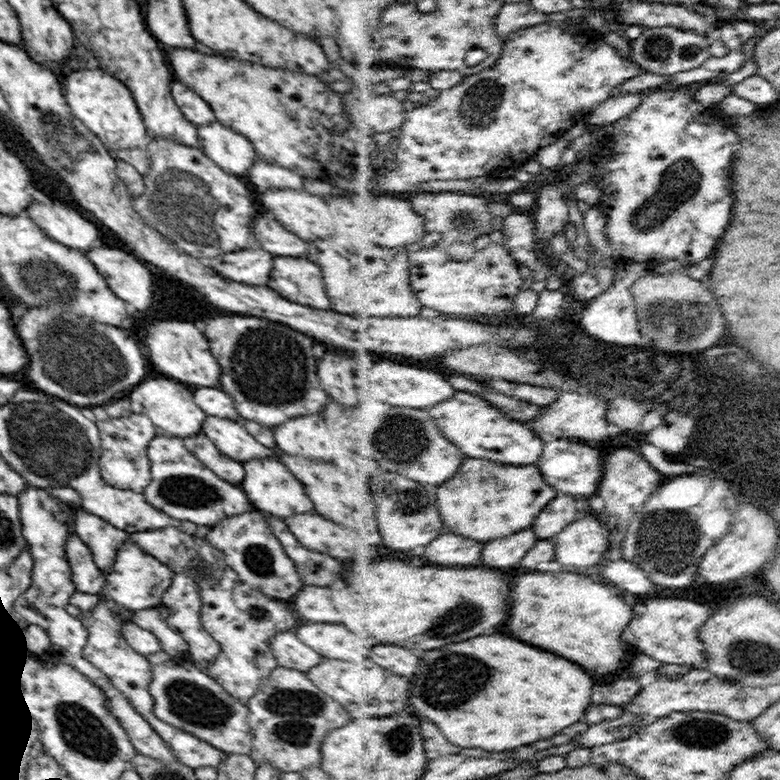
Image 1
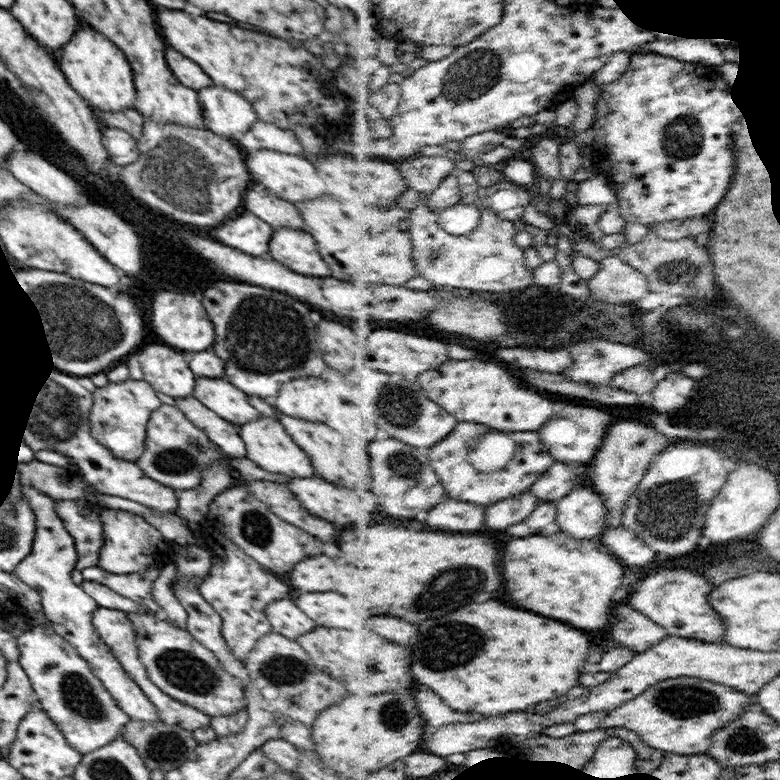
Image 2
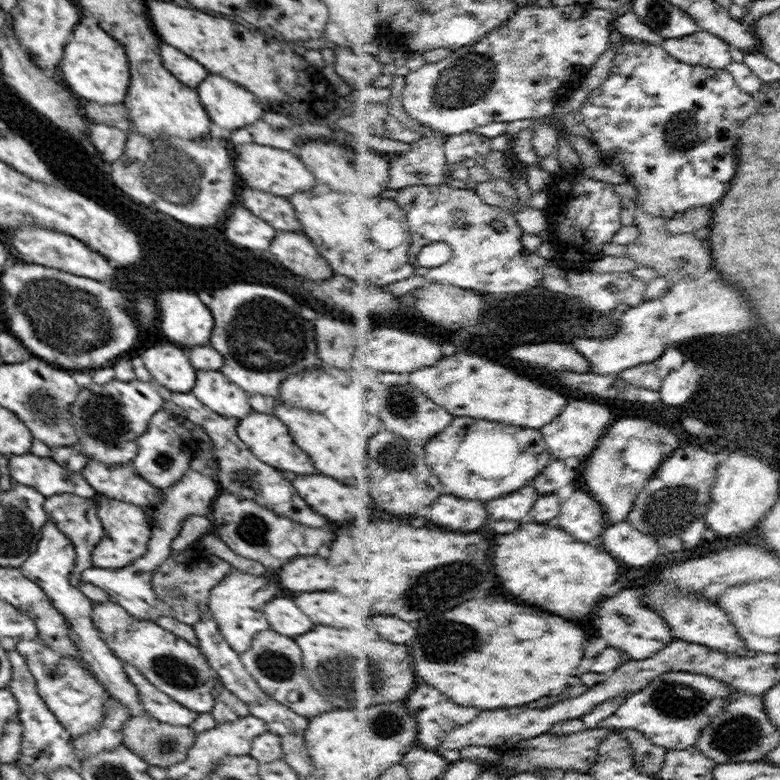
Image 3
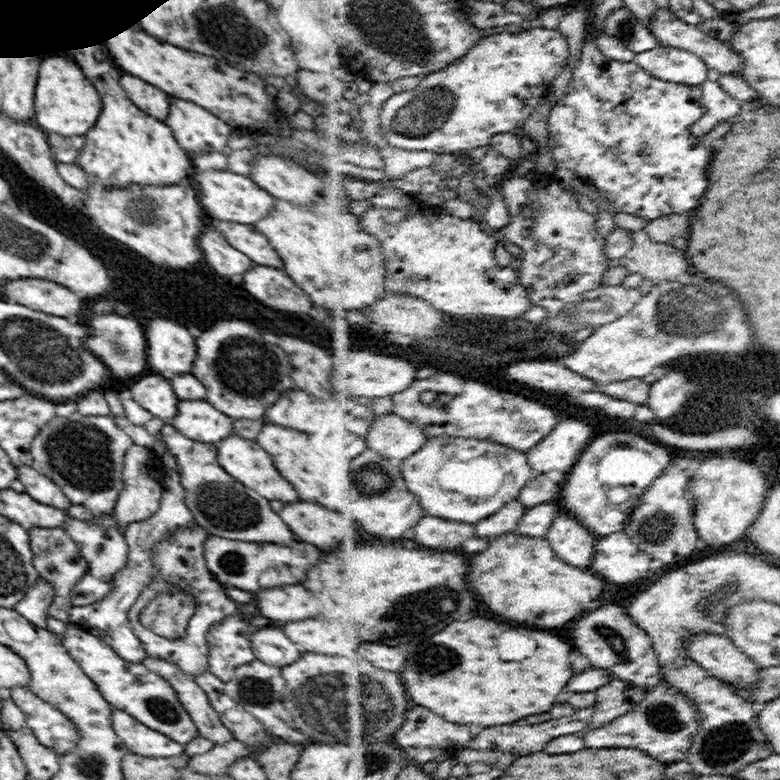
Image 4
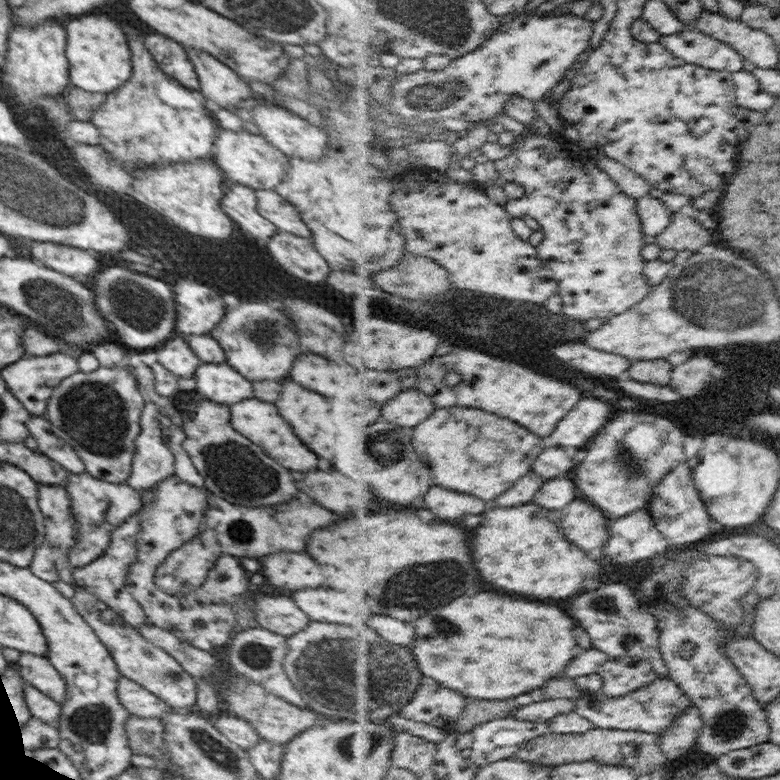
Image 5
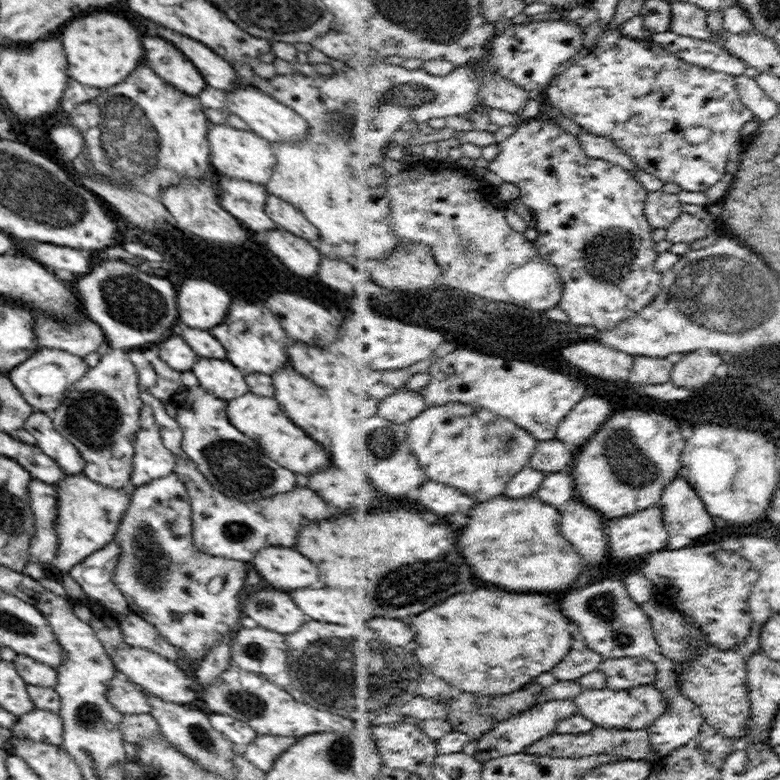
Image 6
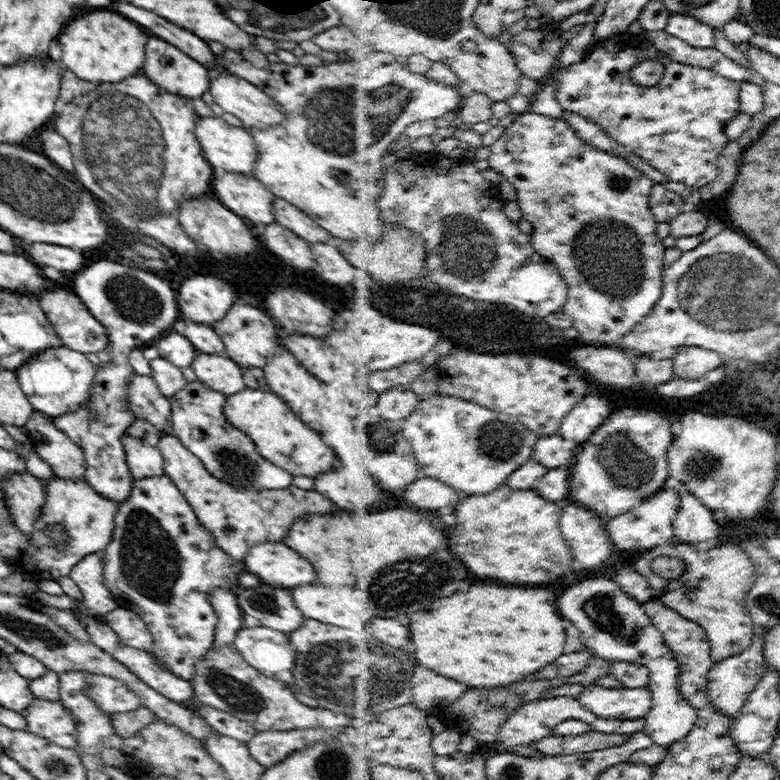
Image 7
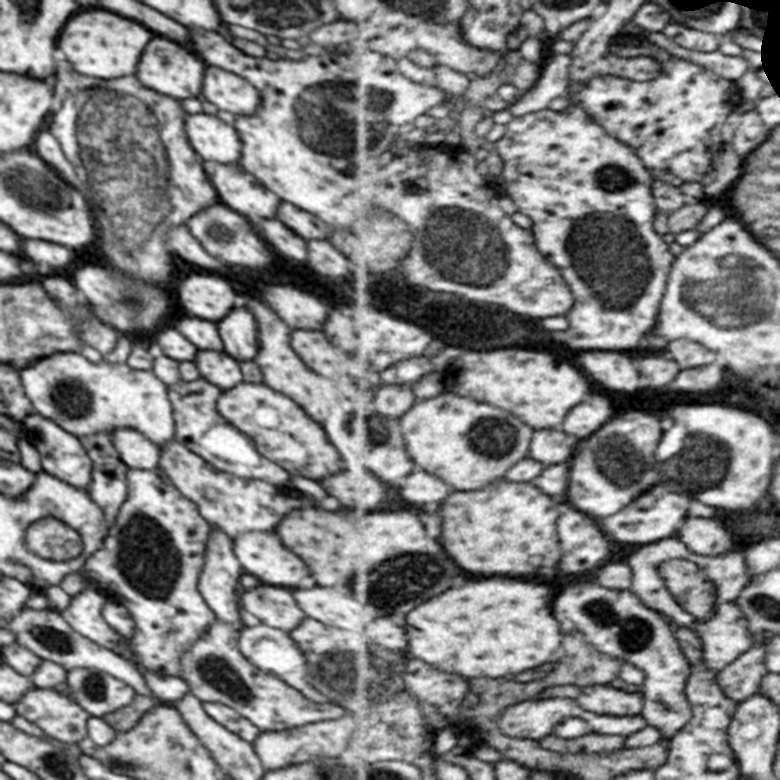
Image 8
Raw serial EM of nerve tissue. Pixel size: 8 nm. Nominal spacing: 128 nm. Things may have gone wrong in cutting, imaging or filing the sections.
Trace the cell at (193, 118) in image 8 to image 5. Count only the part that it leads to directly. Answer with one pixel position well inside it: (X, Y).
(248, 159)

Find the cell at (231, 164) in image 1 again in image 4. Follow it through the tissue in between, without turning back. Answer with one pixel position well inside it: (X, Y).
(197, 130)

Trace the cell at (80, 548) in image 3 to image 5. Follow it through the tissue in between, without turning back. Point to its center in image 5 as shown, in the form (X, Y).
(50, 562)

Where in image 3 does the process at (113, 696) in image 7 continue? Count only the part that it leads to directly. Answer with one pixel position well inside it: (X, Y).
(158, 705)

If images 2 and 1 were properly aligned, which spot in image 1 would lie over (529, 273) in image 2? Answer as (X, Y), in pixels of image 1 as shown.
(530, 304)

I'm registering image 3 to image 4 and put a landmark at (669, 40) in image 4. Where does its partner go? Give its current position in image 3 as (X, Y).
(701, 24)

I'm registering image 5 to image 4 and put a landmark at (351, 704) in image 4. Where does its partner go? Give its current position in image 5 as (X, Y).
(359, 676)

